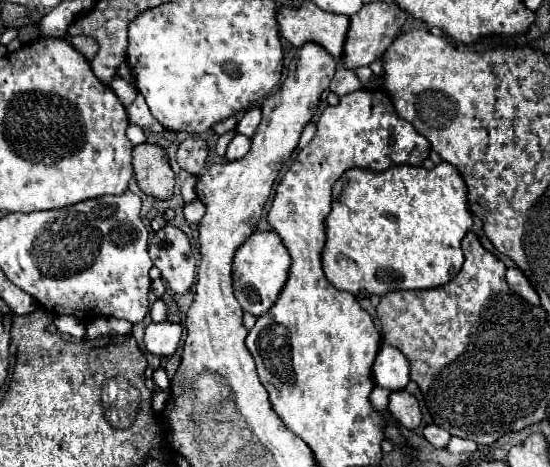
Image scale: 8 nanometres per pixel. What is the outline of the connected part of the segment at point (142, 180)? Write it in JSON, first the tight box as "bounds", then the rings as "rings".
{"bounds":[133,143,175,199],"rings":[[[141,143],[133,149],[133,169],[139,189],[155,199],[171,199],[175,173],[161,145]]]}

